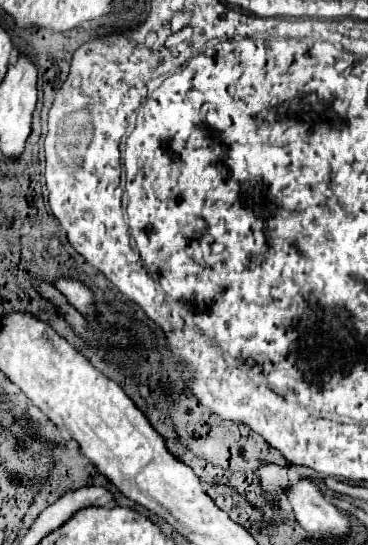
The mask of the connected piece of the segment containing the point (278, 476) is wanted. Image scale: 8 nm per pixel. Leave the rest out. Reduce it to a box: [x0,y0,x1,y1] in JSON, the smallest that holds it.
[258,460,290,508]

